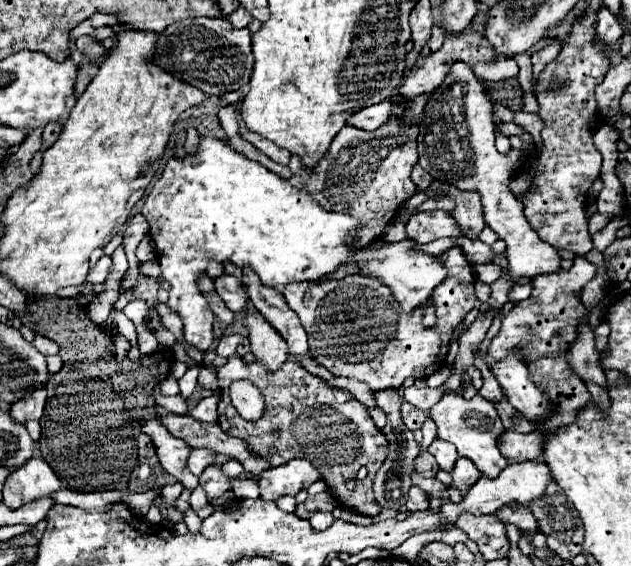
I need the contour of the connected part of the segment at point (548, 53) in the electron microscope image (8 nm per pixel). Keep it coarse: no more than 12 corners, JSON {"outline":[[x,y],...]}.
{"outline":[[561,43],[547,45],[531,55],[533,83],[551,59],[559,55]]}

